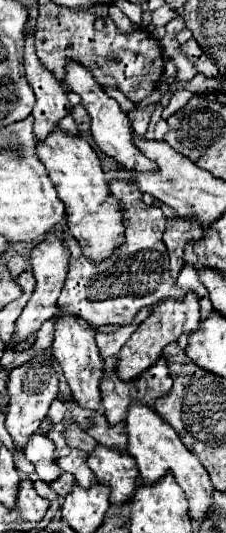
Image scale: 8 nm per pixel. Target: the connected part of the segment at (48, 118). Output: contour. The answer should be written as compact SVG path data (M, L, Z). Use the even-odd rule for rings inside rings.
M27 21L25 25L25 51L23 51L23 65L25 65L25 75L35 91L37 103L33 107L33 117L35 117L35 137L45 139L53 127L57 127L59 119L69 113L71 103L67 99L67 91L57 81L57 77L39 61L35 53L35 39L33 39L33 29Z

